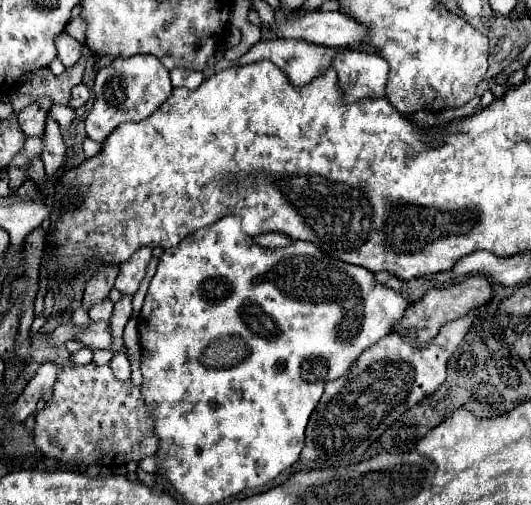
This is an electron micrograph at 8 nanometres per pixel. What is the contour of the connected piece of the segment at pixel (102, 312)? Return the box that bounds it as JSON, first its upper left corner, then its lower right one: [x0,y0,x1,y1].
[88,299,114,319]

